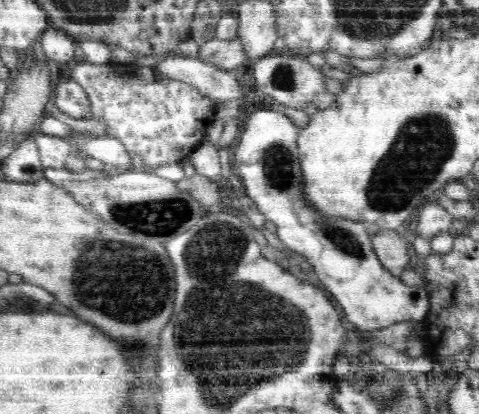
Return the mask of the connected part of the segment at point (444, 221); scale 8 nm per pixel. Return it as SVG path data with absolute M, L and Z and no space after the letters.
M435 199L426 202L419 210L419 222L416 234L426 240L432 240L440 232L453 232L451 214L448 214Z

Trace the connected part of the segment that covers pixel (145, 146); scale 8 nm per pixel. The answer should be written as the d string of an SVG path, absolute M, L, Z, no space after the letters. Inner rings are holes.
M84 60L72 70L71 78L86 92L90 100L90 116L86 119L104 120L104 136L116 137L130 154L134 154L134 159L152 167L181 163L183 159L190 158L201 145L206 128L213 120L210 98L201 95L196 88L189 87L180 80L156 76L153 68L120 65L114 62L91 64Z

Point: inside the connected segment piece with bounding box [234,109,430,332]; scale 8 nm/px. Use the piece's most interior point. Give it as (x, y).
(267, 157)

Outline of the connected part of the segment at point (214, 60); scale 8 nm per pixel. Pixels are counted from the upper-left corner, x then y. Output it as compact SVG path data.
M214 38L210 42L200 45L198 59L231 72L237 66L245 64L248 61L248 57L244 53L242 40L238 38L232 40Z

